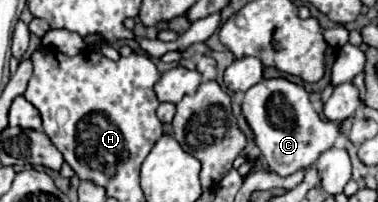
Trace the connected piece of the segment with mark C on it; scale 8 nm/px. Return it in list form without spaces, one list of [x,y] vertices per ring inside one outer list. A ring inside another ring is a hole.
[[[271,78],[255,84],[245,92],[243,114],[255,134],[255,142],[271,168],[279,176],[289,176],[301,168],[313,166],[321,152],[331,148],[341,134],[341,124],[323,122],[309,102],[309,94],[303,86],[297,86],[285,78]]]

